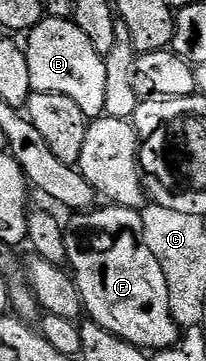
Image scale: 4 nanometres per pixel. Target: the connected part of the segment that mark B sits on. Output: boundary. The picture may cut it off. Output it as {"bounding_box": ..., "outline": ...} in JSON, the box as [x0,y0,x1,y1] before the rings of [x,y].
{"bounding_box":[25,16,107,119],"outline":[[[44,16],[26,37],[25,48],[32,90],[36,93],[69,95],[69,99],[73,99],[73,103],[85,111],[88,119],[104,116],[107,63],[101,54],[93,51],[93,43],[89,43],[75,20]]]}

